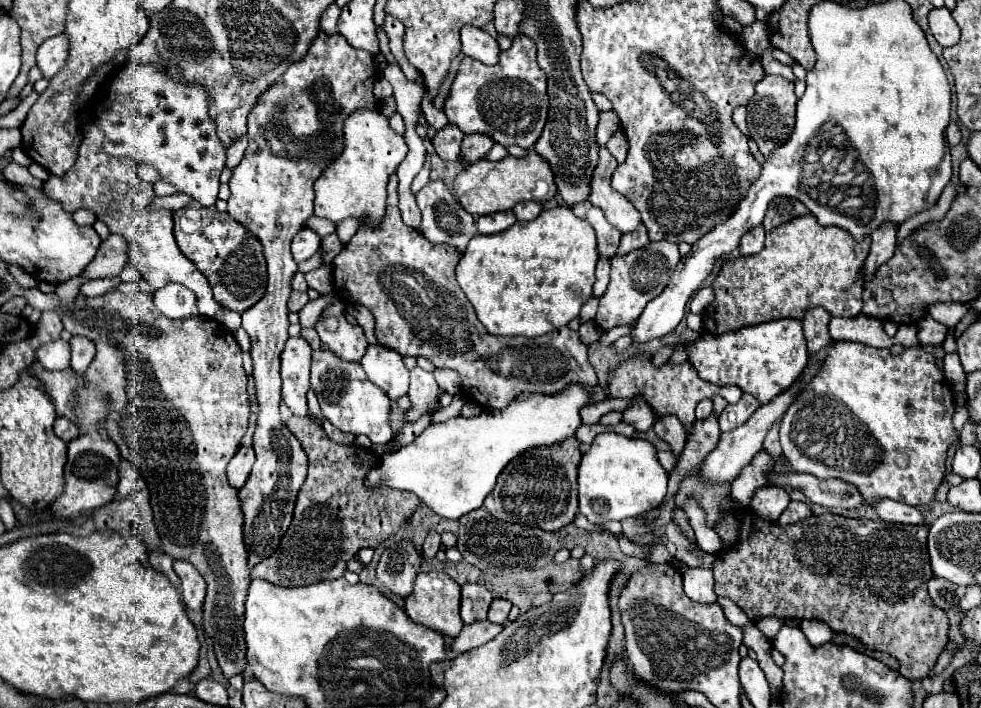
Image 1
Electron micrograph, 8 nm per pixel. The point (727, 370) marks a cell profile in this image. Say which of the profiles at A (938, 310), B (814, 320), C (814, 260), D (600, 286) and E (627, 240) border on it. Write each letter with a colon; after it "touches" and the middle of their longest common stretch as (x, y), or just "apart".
A: apart
B: touches (804, 336)
C: touches (751, 325)
D: apart
E: apart

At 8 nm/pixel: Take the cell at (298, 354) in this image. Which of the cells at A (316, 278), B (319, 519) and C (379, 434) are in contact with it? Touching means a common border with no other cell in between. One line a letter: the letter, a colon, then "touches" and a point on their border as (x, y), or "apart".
A: apart
B: touches (300, 416)
C: touches (310, 369)

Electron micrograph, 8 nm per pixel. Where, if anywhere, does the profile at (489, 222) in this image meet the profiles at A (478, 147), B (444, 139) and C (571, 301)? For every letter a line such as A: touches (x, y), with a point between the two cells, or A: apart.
A: apart
B: apart
C: touches (497, 233)

